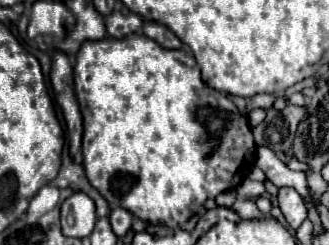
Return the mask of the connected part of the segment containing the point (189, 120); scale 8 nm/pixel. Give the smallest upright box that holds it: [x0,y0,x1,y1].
[74,33,255,229]

